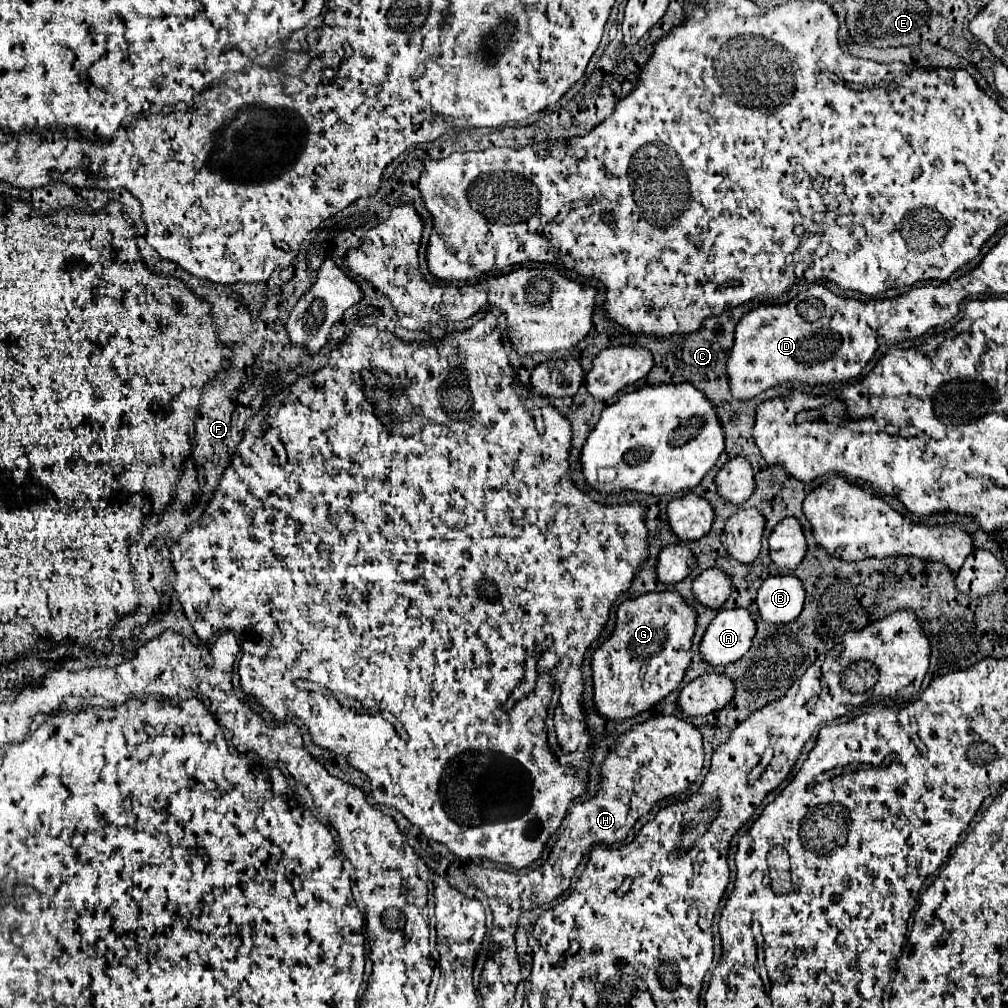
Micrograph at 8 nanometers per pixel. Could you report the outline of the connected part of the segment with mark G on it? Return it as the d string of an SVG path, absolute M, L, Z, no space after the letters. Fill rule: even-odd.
M675 591L625 599L617 607L615 631L595 649L591 659L595 711L609 721L625 721L651 709L677 689L691 661L689 649L695 633L695 617L695 609Z

